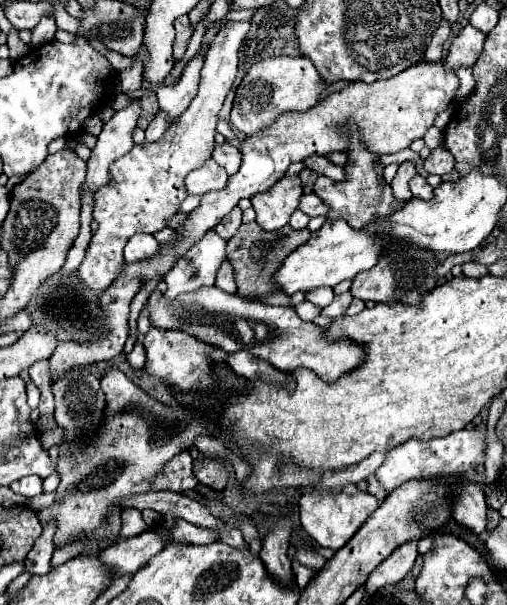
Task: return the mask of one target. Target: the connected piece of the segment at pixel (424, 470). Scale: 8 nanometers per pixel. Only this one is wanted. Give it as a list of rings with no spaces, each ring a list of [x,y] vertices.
[[[461,429],[453,431],[445,437],[433,437],[429,441],[417,441],[411,439],[395,449],[391,449],[383,461],[383,465],[375,471],[375,477],[379,485],[391,493],[401,483],[409,479],[423,479],[423,477],[435,477],[435,475],[465,475],[473,483],[485,483],[485,439],[487,431],[479,429]]]

